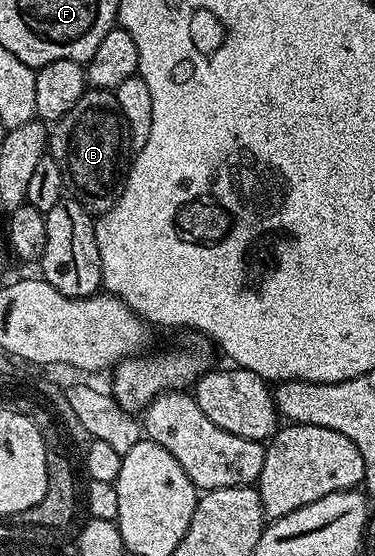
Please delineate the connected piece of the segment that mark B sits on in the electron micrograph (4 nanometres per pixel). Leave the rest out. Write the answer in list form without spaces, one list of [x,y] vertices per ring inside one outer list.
[[[87,88],[86,93],[64,115],[60,120],[53,122],[48,133],[48,153],[56,159],[64,178],[64,185],[72,192],[73,200],[80,202],[84,211],[88,211],[90,216],[97,219],[103,217],[118,202],[118,197],[122,193],[124,184],[124,166],[127,164],[126,153],[128,154],[128,133],[124,128],[122,120],[122,108],[118,102],[117,92],[108,89]]]

